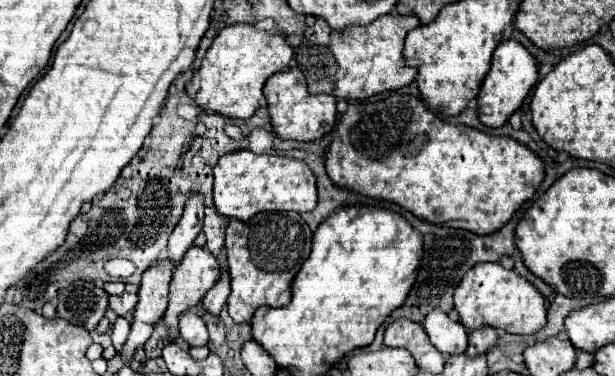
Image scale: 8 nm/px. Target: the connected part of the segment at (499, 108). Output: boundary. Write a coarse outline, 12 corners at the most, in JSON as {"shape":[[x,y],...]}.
{"shape":[[502,41],[478,93],[478,119],[502,127],[538,81],[536,59]]}

